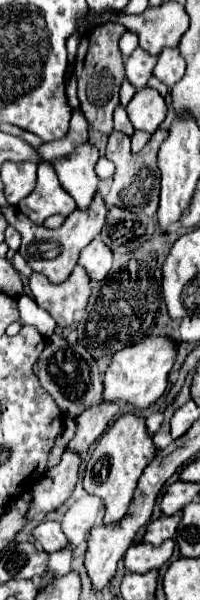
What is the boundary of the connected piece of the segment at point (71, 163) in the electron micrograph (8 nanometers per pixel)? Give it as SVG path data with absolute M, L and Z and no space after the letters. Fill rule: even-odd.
M88 143L76 147L76 151L72 151L72 155L66 155L64 159L62 157L52 159L62 187L72 195L78 209L82 211L90 207L100 185L100 179L94 171L96 161L98 149Z

